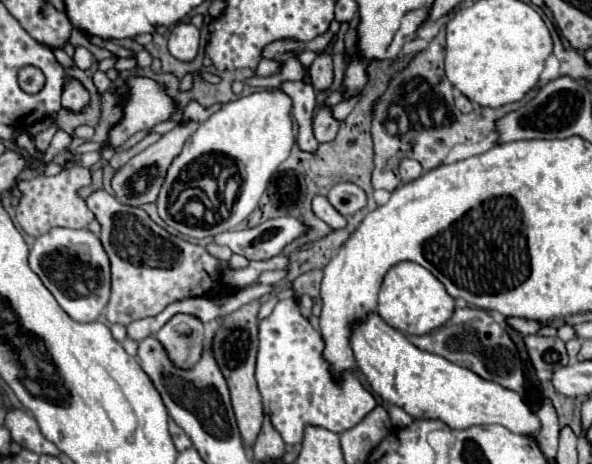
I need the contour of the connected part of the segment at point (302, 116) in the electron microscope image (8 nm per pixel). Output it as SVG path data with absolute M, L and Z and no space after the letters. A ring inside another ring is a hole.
M287 81L279 87L293 99L293 117L299 123L297 143L303 151L315 151L317 141L313 135L313 111L315 111L315 89L305 81Z

